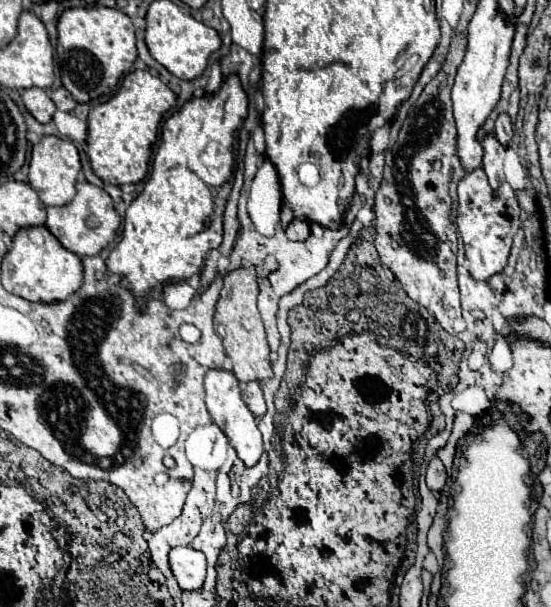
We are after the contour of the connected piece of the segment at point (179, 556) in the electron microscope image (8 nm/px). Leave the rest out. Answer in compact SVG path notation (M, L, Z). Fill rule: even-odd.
M192 546L170 550L170 568L182 590L200 590L206 576L206 556Z

